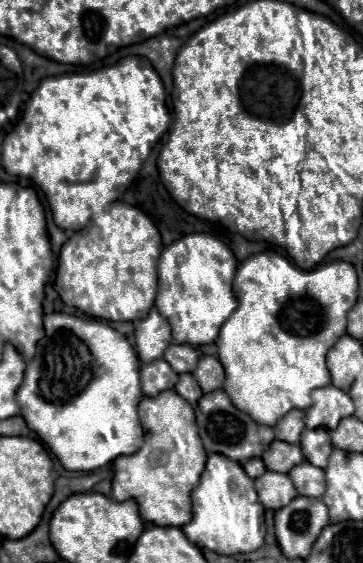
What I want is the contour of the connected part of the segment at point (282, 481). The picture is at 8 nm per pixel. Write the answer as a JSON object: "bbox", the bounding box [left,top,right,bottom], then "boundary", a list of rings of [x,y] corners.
{"bbox":[255,470,297,510],"boundary":[[[271,470],[255,478],[255,490],[257,490],[259,502],[269,510],[279,510],[297,496],[295,486],[291,484],[291,478],[287,474],[271,472]]]}

